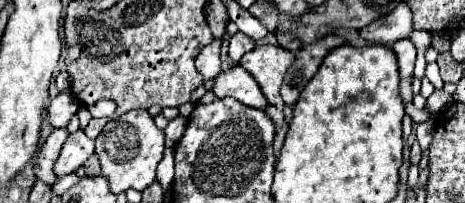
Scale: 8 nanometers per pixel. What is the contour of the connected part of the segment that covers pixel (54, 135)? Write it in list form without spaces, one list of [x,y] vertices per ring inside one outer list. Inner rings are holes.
[[[53,130],[35,156],[35,176],[37,176],[37,180],[45,182],[47,186],[53,186],[57,180],[53,166],[57,162],[57,156],[59,156],[61,146],[67,140],[67,136],[69,136],[67,130]]]

